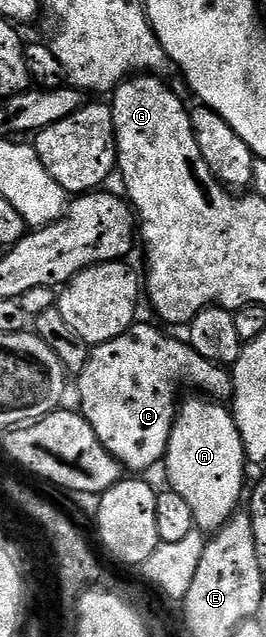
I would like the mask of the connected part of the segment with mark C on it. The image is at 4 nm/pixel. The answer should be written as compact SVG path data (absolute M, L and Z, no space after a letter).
M135 324L128 332L93 347L88 364L77 379L78 390L82 393L80 413L88 420L104 448L127 471L150 470L166 457L176 419L174 393L181 386L199 386L203 395L214 400L230 400L234 396L234 376L225 366L218 366L212 360L204 360L185 341L177 342L154 326Z

